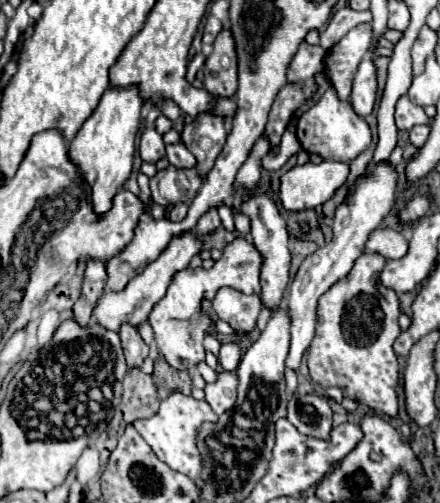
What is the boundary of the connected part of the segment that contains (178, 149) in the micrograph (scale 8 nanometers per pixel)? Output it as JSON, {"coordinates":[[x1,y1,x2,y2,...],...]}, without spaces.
{"coordinates":[[182,142,180,144,168,144,166,154,168,154,168,162,176,168,194,168,196,166,196,158,192,156,192,152]]}

